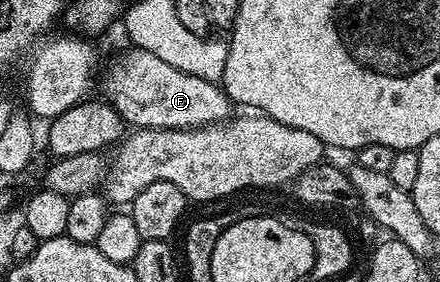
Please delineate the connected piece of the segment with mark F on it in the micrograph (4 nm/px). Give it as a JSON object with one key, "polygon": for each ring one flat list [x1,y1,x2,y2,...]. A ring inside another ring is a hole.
{"polygon":[[129,47,118,61,110,63,105,73,105,93,108,104,126,126,137,129,195,129,202,125,216,125,230,116,231,102,218,82,199,79,199,75,187,75,187,71,179,71,179,67,171,67,171,63,163,63,163,59,151,55,151,51,136,47]]}

